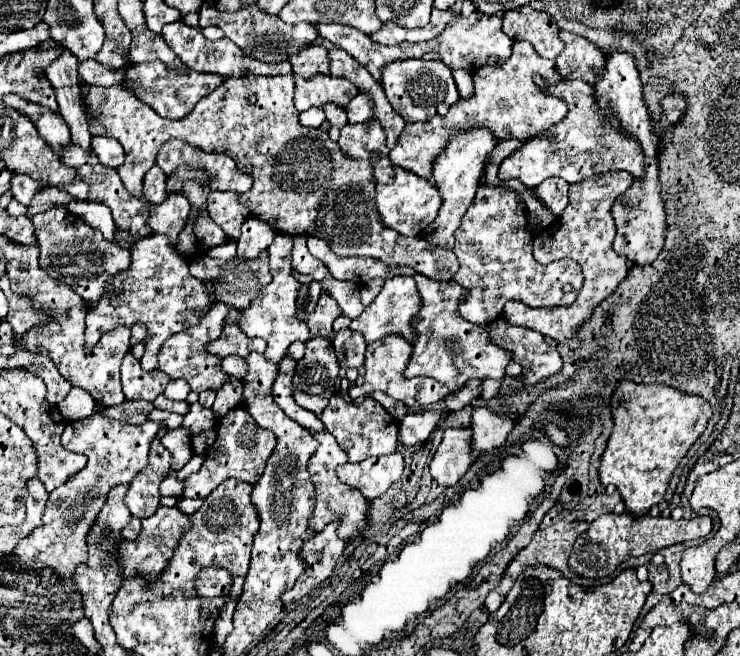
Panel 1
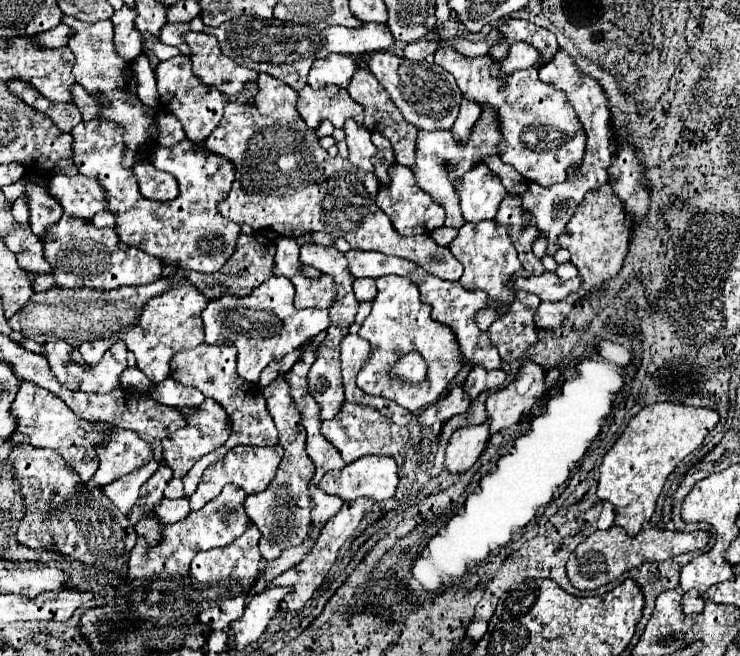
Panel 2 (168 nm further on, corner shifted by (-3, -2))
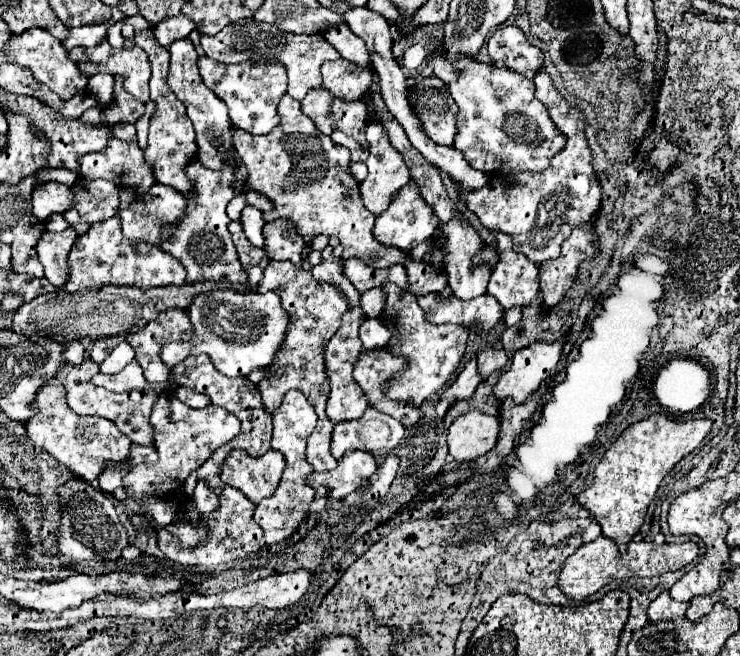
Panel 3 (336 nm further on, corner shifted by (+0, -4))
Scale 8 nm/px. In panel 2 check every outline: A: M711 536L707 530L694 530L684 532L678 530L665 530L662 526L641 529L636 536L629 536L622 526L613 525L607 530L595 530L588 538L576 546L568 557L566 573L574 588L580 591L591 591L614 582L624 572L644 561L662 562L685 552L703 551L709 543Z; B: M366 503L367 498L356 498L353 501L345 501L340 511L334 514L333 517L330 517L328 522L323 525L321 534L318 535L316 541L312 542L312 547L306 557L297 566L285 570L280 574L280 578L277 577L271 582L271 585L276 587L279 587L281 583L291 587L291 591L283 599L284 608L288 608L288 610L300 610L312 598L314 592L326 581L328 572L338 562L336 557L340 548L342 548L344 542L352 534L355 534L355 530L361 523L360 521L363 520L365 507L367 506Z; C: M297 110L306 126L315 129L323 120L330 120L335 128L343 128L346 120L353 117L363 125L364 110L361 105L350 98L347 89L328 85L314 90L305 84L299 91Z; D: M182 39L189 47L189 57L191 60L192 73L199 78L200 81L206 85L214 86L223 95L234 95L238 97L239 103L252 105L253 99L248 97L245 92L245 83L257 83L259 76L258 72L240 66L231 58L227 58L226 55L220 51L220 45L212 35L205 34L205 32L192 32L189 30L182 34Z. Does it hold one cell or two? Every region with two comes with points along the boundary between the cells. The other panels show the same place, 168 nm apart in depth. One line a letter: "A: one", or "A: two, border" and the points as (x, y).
A: one
B: one
C: one
D: one

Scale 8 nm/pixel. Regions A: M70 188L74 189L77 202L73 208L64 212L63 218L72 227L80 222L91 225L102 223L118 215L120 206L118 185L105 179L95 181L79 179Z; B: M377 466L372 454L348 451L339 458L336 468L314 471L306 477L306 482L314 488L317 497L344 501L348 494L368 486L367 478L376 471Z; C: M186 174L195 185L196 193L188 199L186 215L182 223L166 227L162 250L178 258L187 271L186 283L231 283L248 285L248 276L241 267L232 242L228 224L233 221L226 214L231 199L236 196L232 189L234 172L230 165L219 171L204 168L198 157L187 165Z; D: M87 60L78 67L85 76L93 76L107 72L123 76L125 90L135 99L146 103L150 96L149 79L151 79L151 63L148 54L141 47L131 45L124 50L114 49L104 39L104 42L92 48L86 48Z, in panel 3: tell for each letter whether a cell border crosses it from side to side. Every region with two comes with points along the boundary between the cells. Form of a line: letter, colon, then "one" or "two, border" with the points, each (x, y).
A: one
B: one
C: one
D: one

